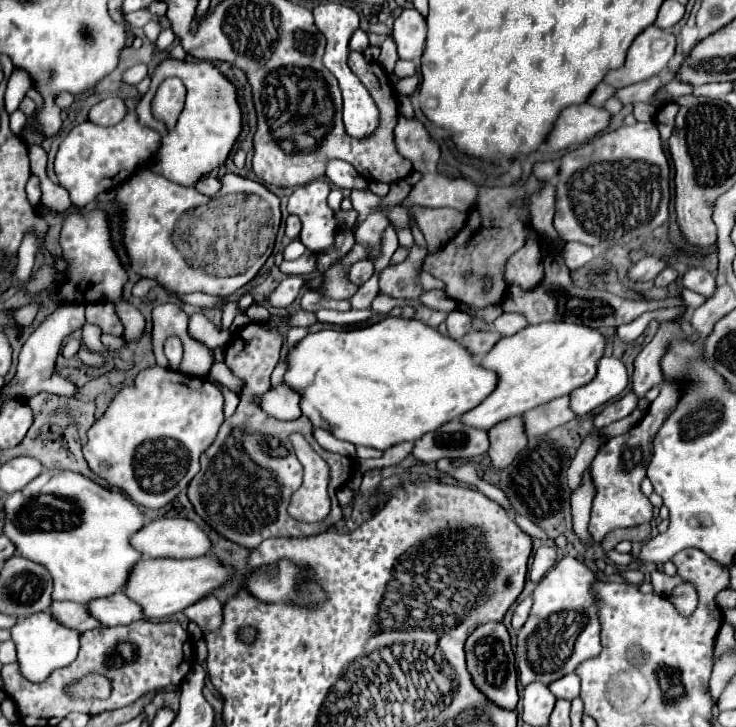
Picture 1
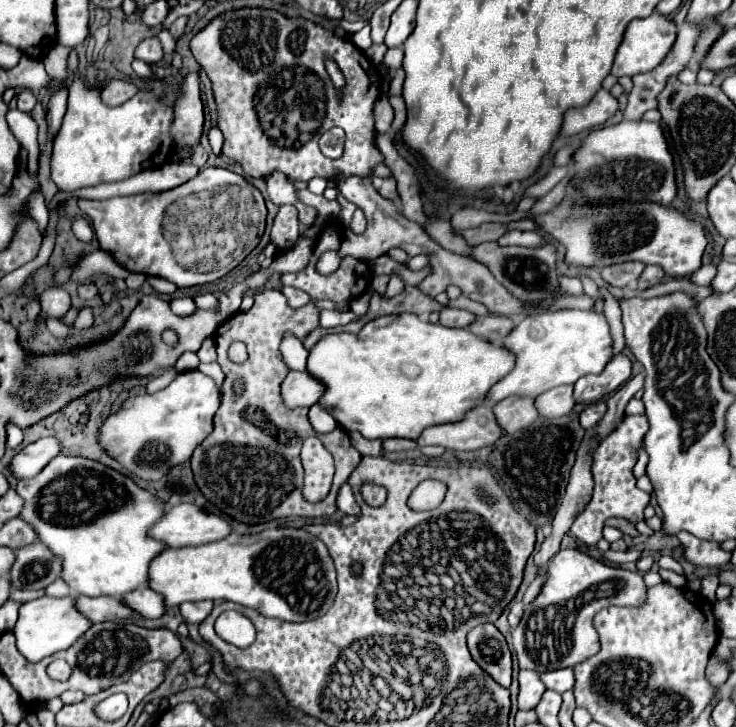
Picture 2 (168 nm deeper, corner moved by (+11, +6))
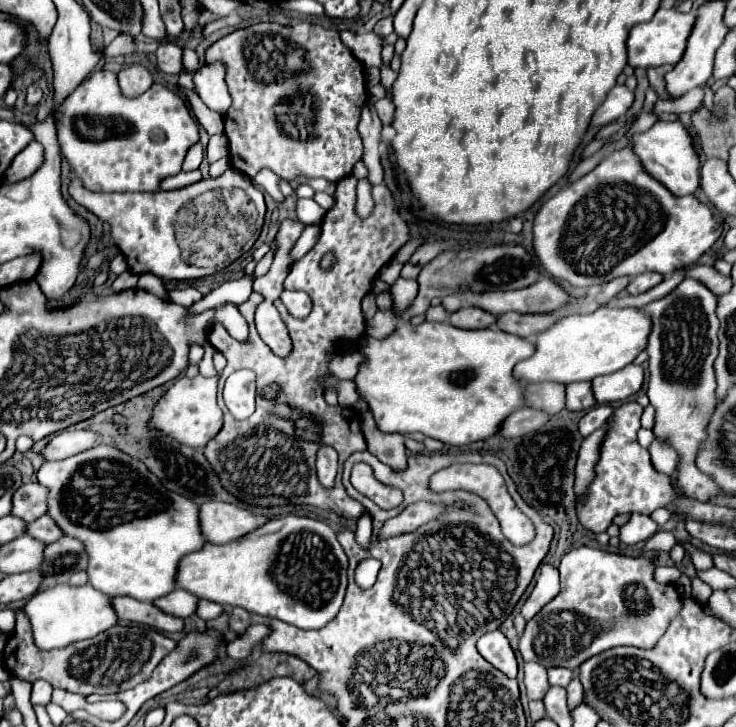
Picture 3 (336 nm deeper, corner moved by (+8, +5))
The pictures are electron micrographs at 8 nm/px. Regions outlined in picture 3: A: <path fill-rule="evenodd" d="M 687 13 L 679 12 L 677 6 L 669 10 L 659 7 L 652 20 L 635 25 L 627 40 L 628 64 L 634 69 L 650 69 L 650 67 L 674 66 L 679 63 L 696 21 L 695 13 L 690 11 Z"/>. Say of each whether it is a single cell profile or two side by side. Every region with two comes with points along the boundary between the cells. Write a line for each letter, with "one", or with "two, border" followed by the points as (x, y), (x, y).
A: one

